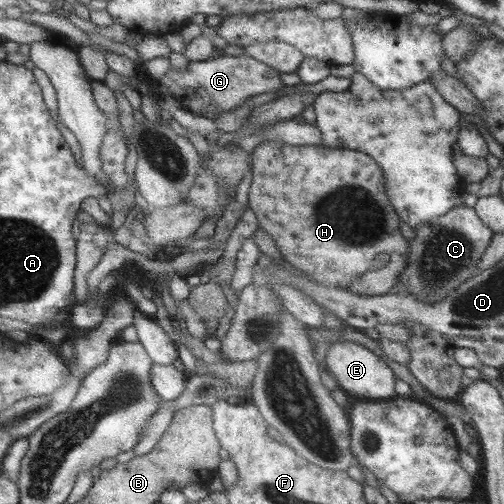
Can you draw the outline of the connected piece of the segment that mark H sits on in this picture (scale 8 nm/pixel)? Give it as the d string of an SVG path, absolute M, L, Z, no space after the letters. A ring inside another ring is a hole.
M263 141L259 143L250 154L252 178L248 189L248 208L253 211L257 218L258 228L273 239L275 246L280 252L283 261L289 263L298 271L306 273L315 282L328 287L343 287L357 295L382 295L394 292L397 289L400 278L398 276L407 266L408 241L403 238L399 231L399 218L389 203L389 197L385 195L385 181L383 181L381 169L377 163L365 153L333 147L301 145L293 146L281 141ZM377 254L385 254L387 262L381 268L373 268L371 264Z

